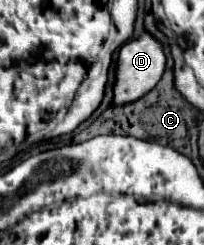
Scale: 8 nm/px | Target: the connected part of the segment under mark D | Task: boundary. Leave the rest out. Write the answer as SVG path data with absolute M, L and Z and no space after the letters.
M145 31L139 39L133 39L133 41L125 43L119 51L113 103L115 105L125 105L125 103L137 101L143 95L147 95L153 89L153 85L157 85L157 81L161 81L161 77L165 73L165 65L167 65L167 59L165 59L165 53L163 53L163 45L151 33Z

